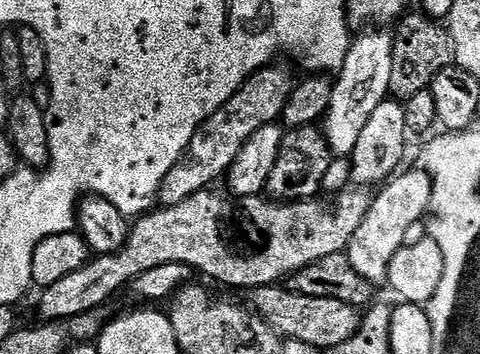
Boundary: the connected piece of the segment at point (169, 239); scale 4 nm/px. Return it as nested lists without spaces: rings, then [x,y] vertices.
[[[360,188],[339,191],[332,207],[321,200],[273,202],[264,196],[223,198],[212,193],[211,189],[200,190],[182,204],[137,217],[119,251],[93,257],[78,272],[62,276],[58,284],[41,293],[41,319],[59,322],[101,309],[107,298],[123,286],[131,287],[136,278],[159,265],[188,265],[224,286],[271,286],[314,264],[314,260],[322,260],[322,256],[347,251],[373,201]]]

